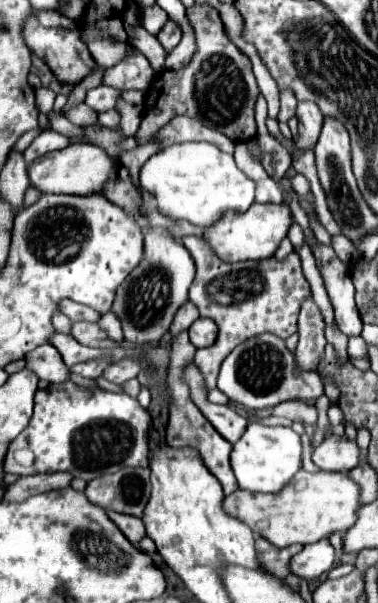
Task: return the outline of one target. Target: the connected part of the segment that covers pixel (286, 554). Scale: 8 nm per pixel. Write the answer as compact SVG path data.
M256 537L256 553L260 555L260 563L264 563L276 577L286 579L290 575L290 559L302 549L302 545L292 545L286 549L274 547L264 537Z

